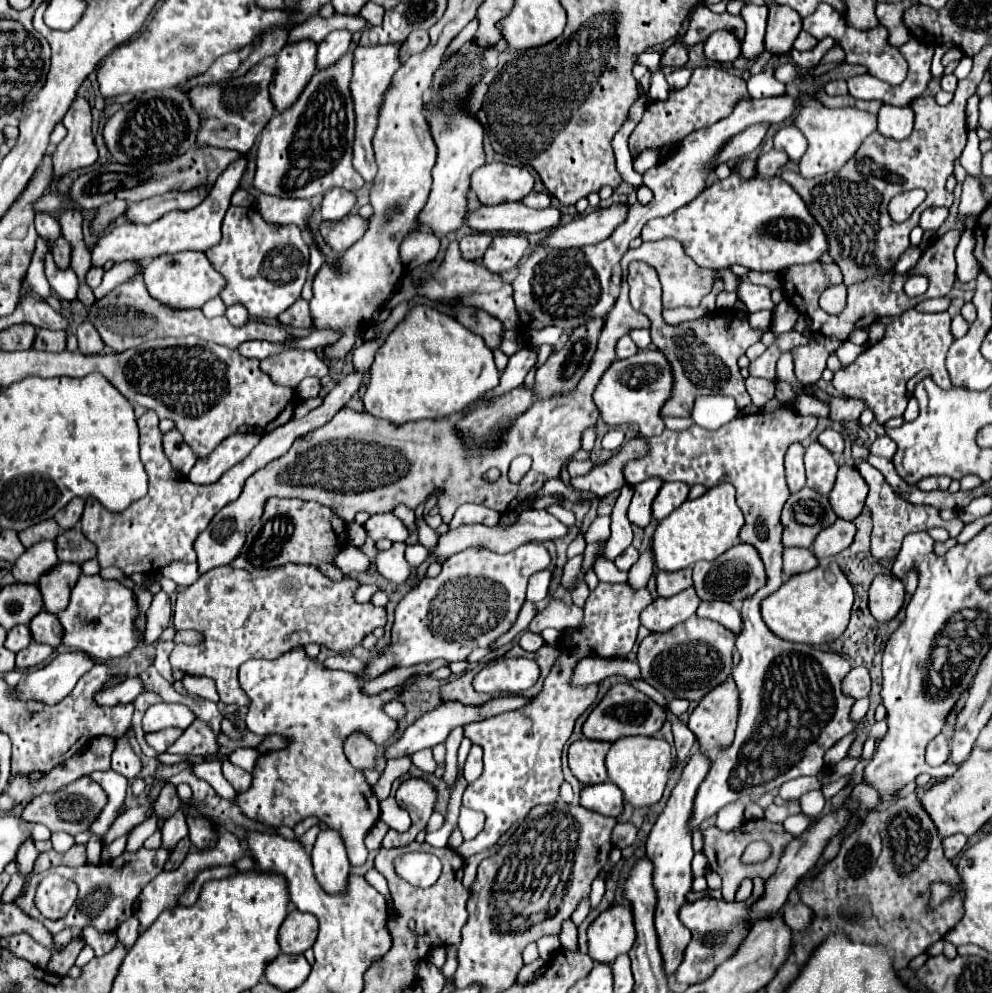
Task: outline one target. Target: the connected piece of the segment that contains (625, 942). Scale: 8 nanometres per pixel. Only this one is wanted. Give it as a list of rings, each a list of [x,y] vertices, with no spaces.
[[[614,905],[604,913],[600,913],[596,921],[588,927],[588,955],[598,963],[612,963],[618,955],[630,951],[634,939],[636,939],[636,927],[630,905]]]

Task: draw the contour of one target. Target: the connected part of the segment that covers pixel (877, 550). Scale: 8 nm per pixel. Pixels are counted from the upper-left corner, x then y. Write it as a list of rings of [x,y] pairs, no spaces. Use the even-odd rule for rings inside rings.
[[[862,461],[858,467],[860,475],[864,477],[864,481],[870,487],[868,499],[866,499],[866,507],[870,511],[872,517],[872,543],[870,543],[870,553],[874,559],[882,561],[882,559],[894,559],[902,547],[902,541],[906,535],[916,533],[916,531],[926,531],[936,527],[944,528],[949,532],[951,538],[956,538],[964,527],[964,523],[958,517],[945,521],[940,517],[940,511],[934,507],[926,507],[926,505],[912,505],[906,499],[902,499],[882,477],[882,473],[874,467],[870,467],[866,461]]]

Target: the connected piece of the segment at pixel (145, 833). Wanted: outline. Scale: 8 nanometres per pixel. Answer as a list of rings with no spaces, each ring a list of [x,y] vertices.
[[[152,815],[150,819],[146,819],[144,823],[136,825],[136,827],[128,833],[128,841],[126,841],[126,849],[124,849],[124,851],[128,851],[128,853],[138,851],[138,849],[142,847],[142,843],[144,843],[156,829],[158,829],[158,819],[154,819],[154,815]]]

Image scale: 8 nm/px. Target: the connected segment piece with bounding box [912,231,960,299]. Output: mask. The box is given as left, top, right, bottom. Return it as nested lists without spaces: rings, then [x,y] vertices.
[[[950,231],[934,241],[926,253],[922,253],[918,265],[912,271],[928,277],[928,289],[922,295],[924,299],[944,297],[954,287],[956,260],[954,249],[958,245],[960,231]]]

